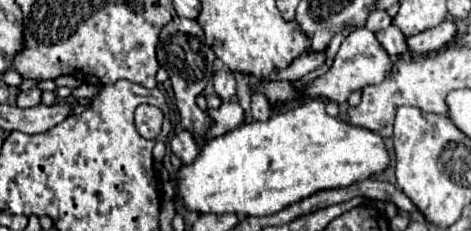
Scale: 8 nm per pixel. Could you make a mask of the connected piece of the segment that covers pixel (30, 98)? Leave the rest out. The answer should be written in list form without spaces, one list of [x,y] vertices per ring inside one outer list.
[[[28,89],[28,91],[22,91],[20,95],[18,95],[18,107],[36,107],[36,105],[40,105],[40,95],[42,95],[42,91],[40,89]]]

